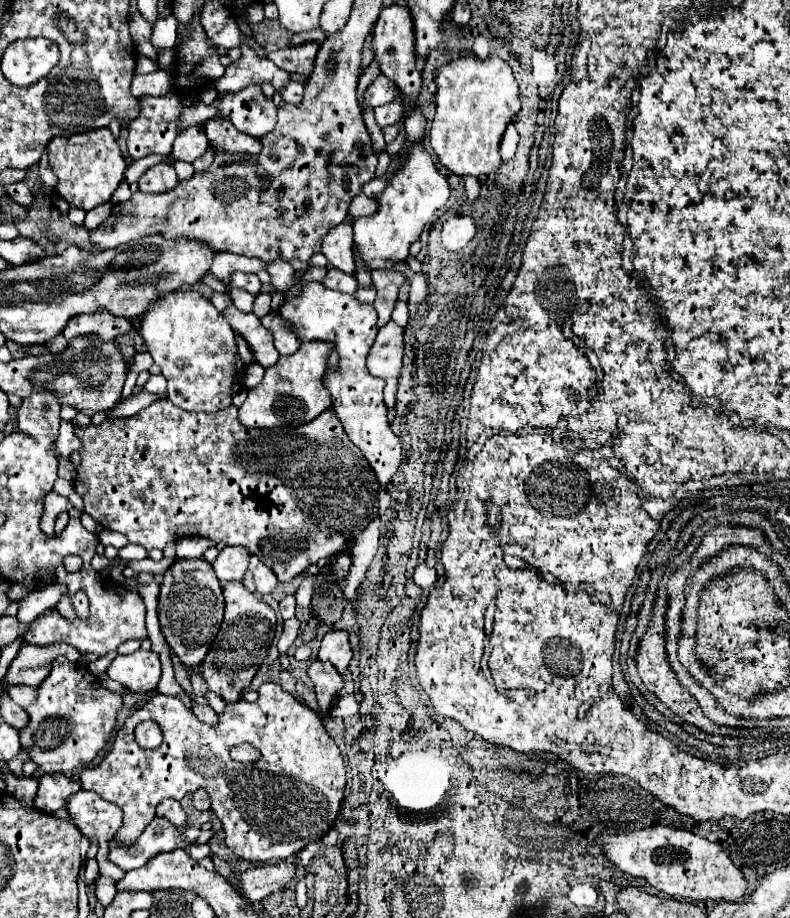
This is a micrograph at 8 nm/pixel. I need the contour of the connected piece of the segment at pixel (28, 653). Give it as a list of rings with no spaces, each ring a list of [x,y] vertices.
[[[52,644],[46,648],[22,646],[12,660],[6,676],[2,678],[2,690],[8,692],[10,686],[38,686],[48,676],[52,660],[60,654],[68,656],[68,660],[72,662],[74,652],[62,644]]]

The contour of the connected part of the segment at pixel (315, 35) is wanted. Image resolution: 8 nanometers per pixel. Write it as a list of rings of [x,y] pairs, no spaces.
[[[316,28],[314,32],[304,32],[304,34],[300,34],[300,36],[294,36],[294,38],[292,38],[292,44],[304,44],[304,42],[308,42],[308,40],[316,40],[318,44],[322,44],[324,38],[326,38],[326,32],[324,32],[322,28]]]

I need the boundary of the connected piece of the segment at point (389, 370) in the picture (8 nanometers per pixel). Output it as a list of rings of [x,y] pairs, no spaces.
[[[390,320],[384,328],[378,330],[376,342],[368,354],[370,374],[386,380],[384,400],[386,400],[390,414],[394,412],[398,378],[402,370],[402,356],[404,356],[404,332],[396,322]]]

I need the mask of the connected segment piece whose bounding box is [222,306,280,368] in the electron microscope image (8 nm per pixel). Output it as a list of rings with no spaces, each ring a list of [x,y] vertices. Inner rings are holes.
[[[228,306],[222,316],[230,322],[232,330],[246,338],[248,346],[254,350],[254,360],[264,368],[270,368],[278,362],[280,354],[274,348],[272,332],[260,324],[260,320],[253,313],[244,313],[236,306]]]

